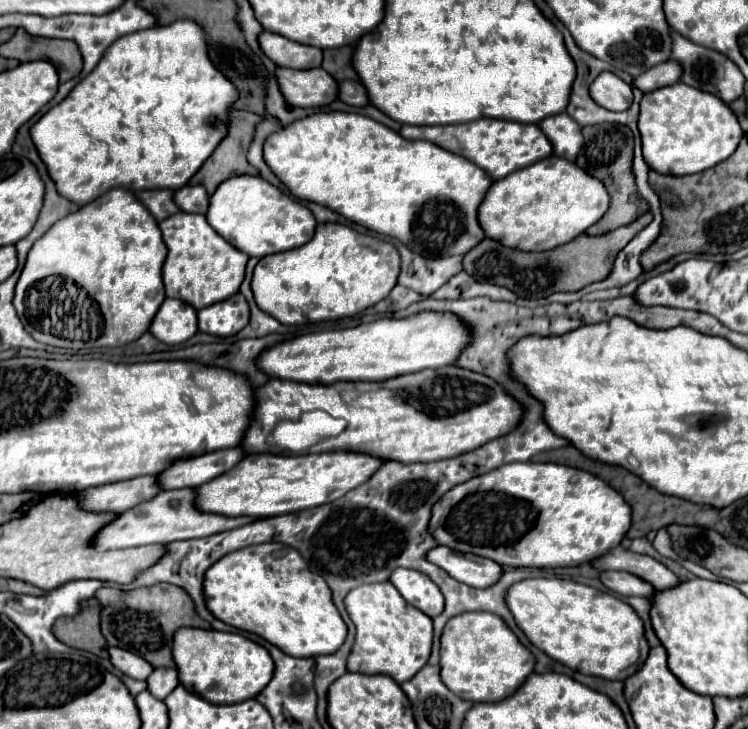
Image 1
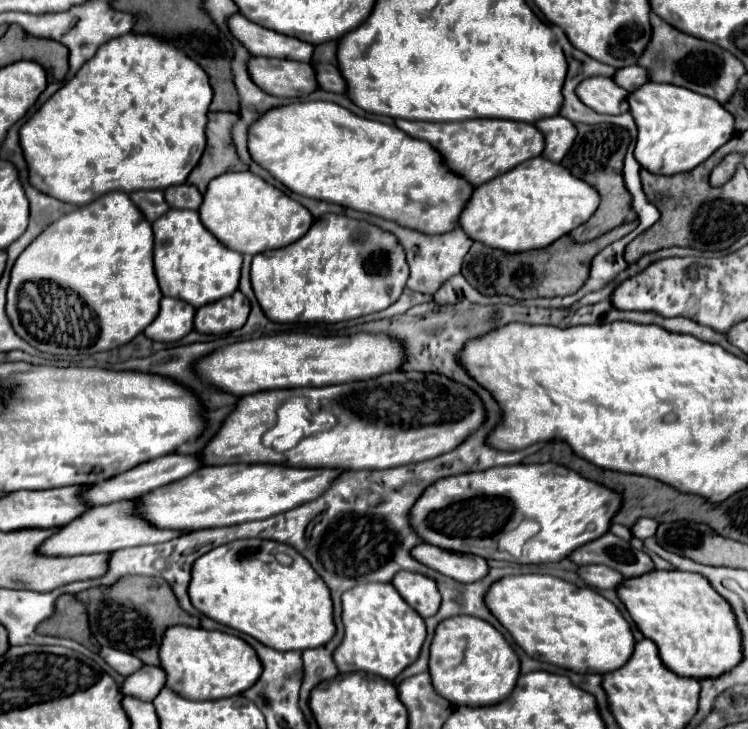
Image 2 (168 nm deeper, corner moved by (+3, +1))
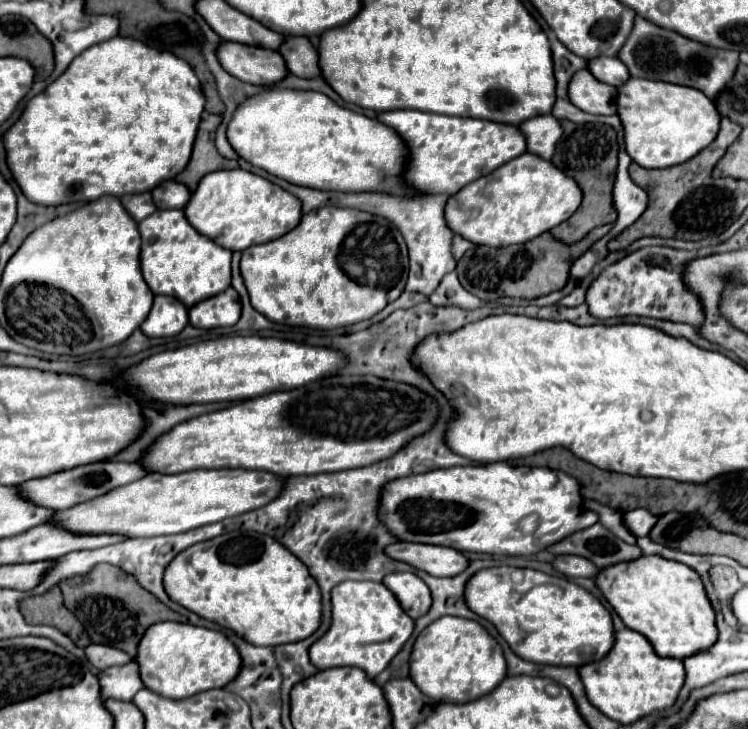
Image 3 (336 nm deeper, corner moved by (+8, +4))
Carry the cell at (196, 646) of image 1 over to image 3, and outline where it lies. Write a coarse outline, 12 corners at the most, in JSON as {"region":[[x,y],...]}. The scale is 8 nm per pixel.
{"region":[[150,625],[136,663],[144,687],[186,699],[224,687],[240,657],[224,633]]}

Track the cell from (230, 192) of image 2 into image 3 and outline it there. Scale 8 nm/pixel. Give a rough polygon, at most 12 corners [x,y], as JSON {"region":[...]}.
{"region":[[244,169],[208,173],[184,207],[242,251],[292,231],[294,195]]}

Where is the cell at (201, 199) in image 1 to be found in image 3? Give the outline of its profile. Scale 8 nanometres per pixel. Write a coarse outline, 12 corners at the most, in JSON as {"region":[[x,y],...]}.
{"region":[[178,181],[152,191],[158,209],[184,209],[190,191]]}

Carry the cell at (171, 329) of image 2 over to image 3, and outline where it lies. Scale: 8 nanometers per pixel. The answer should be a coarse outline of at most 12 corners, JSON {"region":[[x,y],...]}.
{"region":[[156,295],[140,325],[148,337],[172,337],[188,325],[188,309]]}

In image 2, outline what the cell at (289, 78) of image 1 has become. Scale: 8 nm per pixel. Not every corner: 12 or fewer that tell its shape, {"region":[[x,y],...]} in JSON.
{"region":[[251,58],[249,74],[277,98],[319,90],[313,64]]}

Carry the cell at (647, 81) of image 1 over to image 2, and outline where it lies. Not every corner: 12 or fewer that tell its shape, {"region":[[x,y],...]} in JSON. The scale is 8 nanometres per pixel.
{"region":[[643,66],[617,70],[613,78],[621,88],[633,92],[649,82]]}

